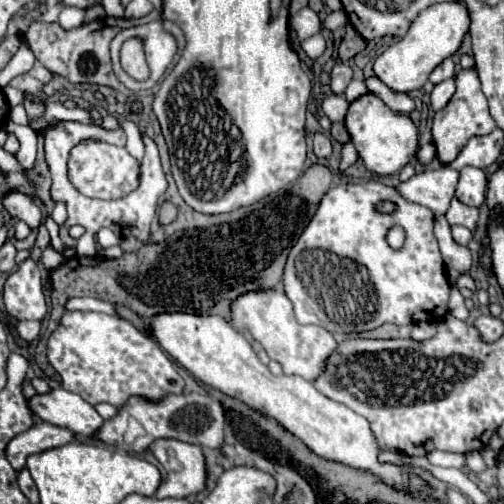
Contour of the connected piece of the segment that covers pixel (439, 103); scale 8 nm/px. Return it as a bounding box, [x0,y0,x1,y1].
[432,79,456,111]

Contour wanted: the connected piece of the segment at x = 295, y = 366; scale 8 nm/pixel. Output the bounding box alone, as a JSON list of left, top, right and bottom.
[230,289,336,381]

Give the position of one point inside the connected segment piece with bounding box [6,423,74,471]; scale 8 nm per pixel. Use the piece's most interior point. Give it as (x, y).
(40, 437)

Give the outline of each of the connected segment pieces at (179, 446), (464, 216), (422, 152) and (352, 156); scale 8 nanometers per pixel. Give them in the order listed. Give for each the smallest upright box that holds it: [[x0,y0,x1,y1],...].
[[150,439,208,497],[446,199,478,231],[416,143,436,165],[340,141,358,171]]

